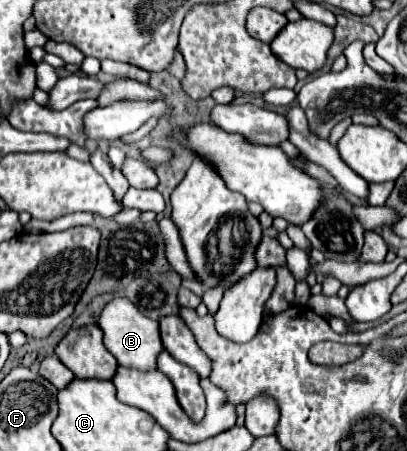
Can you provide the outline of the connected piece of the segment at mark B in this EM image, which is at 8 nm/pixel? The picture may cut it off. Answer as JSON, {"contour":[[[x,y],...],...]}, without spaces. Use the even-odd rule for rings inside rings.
{"contour":[[[114,298],[112,302],[108,302],[98,320],[98,326],[104,332],[104,344],[116,356],[120,366],[142,370],[142,372],[150,372],[158,368],[156,366],[158,356],[160,352],[164,352],[164,346],[160,340],[160,324],[140,314],[140,310],[128,298]]]}

